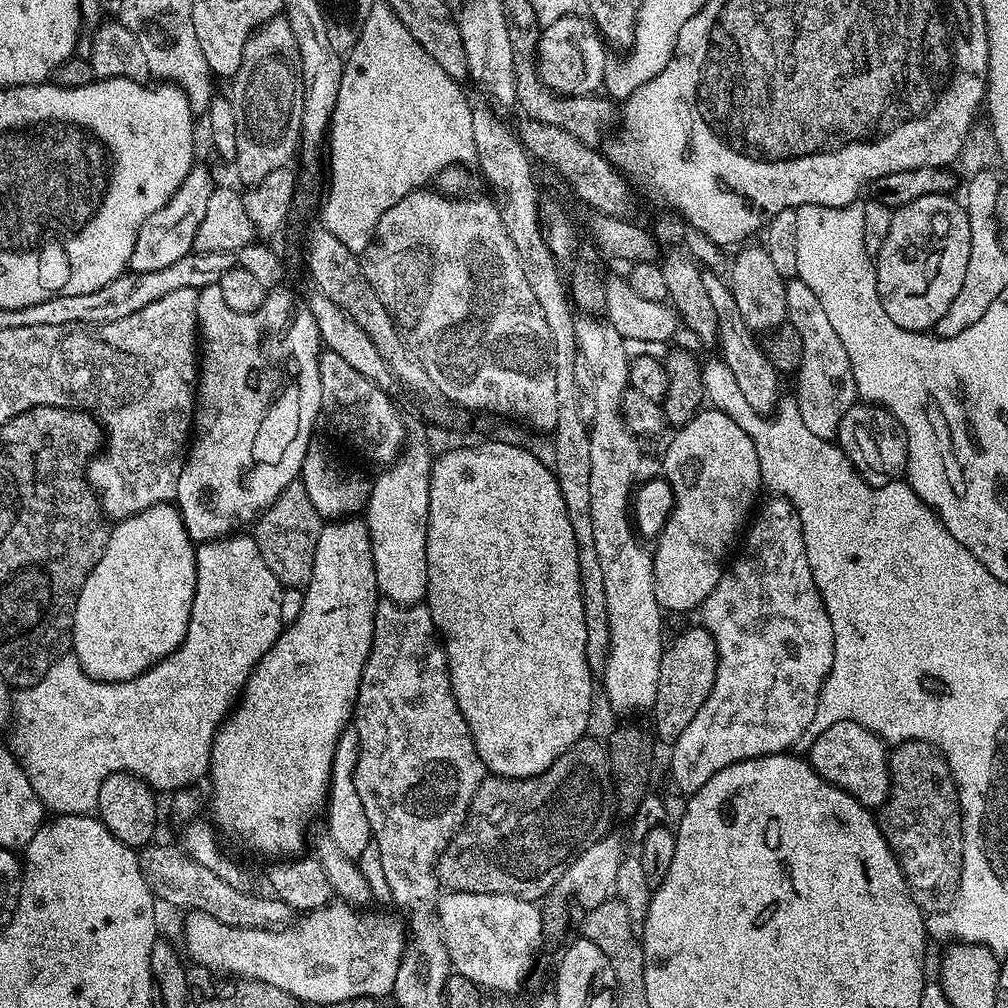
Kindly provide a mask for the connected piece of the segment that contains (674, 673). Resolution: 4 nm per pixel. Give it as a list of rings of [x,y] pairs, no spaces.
[[[703,626],[688,628],[676,637],[671,637],[665,647],[658,674],[658,694],[654,706],[650,709],[650,717],[656,723],[654,732],[667,742],[675,742],[682,730],[694,722],[694,714],[702,710],[706,698],[710,698],[710,690],[714,690],[714,678],[718,670],[718,650],[714,646],[714,638]]]

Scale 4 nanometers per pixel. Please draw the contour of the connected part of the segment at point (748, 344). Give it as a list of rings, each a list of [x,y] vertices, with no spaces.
[[[705,271],[702,283],[706,286],[706,294],[710,294],[714,314],[718,314],[718,348],[721,348],[724,364],[732,375],[731,383],[742,389],[742,395],[746,397],[746,402],[750,402],[750,406],[754,406],[754,410],[765,414],[775,413],[782,399],[781,373],[772,365],[767,351],[763,347],[760,349],[760,344],[756,341],[759,340],[757,333],[751,332],[746,326],[746,318],[742,318],[742,310],[738,310],[738,302],[734,302],[731,287],[720,280],[723,279],[717,273]]]

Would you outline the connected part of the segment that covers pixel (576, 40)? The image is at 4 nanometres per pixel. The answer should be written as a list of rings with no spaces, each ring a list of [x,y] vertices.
[[[587,15],[558,18],[558,22],[543,25],[536,51],[536,69],[542,80],[561,96],[591,96],[596,87],[603,85],[604,74],[610,67],[607,50],[600,29]]]

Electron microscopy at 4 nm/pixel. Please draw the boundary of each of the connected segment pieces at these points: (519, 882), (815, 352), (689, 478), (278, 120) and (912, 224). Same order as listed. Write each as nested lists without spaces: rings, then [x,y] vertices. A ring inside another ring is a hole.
[[[582,739],[537,776],[510,780],[485,775],[468,807],[468,819],[436,863],[436,877],[454,892],[505,892],[540,902],[582,850],[609,835],[608,823],[617,812],[608,749],[601,741]]]
[[[792,278],[784,285],[786,290],[786,306],[788,307],[787,323],[798,334],[802,334],[802,358],[800,369],[795,372],[796,393],[794,399],[802,414],[802,422],[806,427],[818,434],[823,440],[836,440],[838,430],[846,410],[857,403],[856,383],[850,366],[850,354],[846,354],[846,346],[842,346],[842,338],[834,331],[826,310],[822,310],[822,302],[818,302],[818,294],[806,286],[798,278]]]
[[[713,406],[709,412],[700,410],[692,420],[680,426],[675,434],[677,436],[669,442],[668,449],[662,455],[662,476],[674,490],[676,505],[672,508],[672,517],[655,541],[656,548],[654,547],[656,597],[661,609],[668,614],[692,612],[695,608],[697,611],[706,602],[706,598],[710,598],[714,586],[718,586],[725,571],[728,551],[731,550],[736,535],[738,540],[745,531],[757,503],[756,495],[762,492],[754,442],[746,434],[746,430],[742,430],[742,426],[734,422],[734,418],[726,418],[719,407]]]
[[[281,14],[253,32],[246,42],[242,62],[236,75],[231,77],[232,93],[230,99],[234,106],[234,118],[238,118],[238,150],[234,167],[236,176],[251,186],[262,182],[266,174],[279,168],[289,167],[300,147],[300,123],[304,113],[304,87],[302,86],[302,58],[298,54],[298,42],[294,38],[294,30],[290,30],[288,17]]]
[[[951,195],[918,198],[895,209],[890,234],[882,250],[874,257],[876,289],[886,314],[911,332],[935,329],[938,318],[950,310],[962,281],[966,279],[966,262],[970,262],[970,222],[964,205]]]

